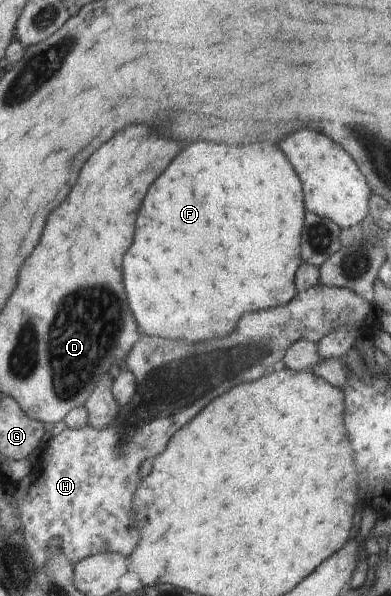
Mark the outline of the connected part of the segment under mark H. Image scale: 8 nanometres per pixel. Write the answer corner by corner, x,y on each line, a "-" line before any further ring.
320,282
310,287
308,290
297,291
296,296
285,306
273,307
270,310
259,310
259,312
247,312
241,316
239,320
239,326
235,330
237,336
231,334
231,338
217,338
217,340
207,340
207,342
197,342
197,344
189,344
189,342
171,342
171,340
163,340
163,338
155,338
155,336
141,336
137,340
133,347
129,350
126,355
127,366
129,371
133,374
135,380
135,393
133,394
132,400
128,402
126,406
120,408
117,412
117,417
108,425
105,429
97,429
93,426
86,425
79,429
65,428
61,434
53,436
47,446
41,449
42,451
38,454
38,461
33,466
33,473
37,476
37,480
33,480
29,484
29,490
27,490
27,496
19,503
18,510
20,511
20,525
23,529
22,538
24,539
26,548
29,550
30,558
32,562
35,563
39,570
42,570
42,566
50,562
52,556
52,550
50,547
53,544
54,539
59,539
61,546
60,550
63,555
75,566
77,562
80,562
83,558
89,557
93,554
98,553
118,553
125,558
133,553
133,550
138,544
138,533
136,529
132,526
132,508
131,508
131,496
133,492
137,489
138,483
141,480
139,474
139,467
141,463
147,458
154,458
158,456
161,452
165,451
167,447
169,438
175,430
179,430
183,424
187,424
195,414
199,414
199,410
213,398
217,398
219,394
231,390
235,384
239,382
249,382
249,378
261,378
261,376
270,374
275,368
277,362
282,361
285,352
292,346
296,341
304,339
313,343
319,343
327,334
331,331
337,329
338,327
351,327
358,331
358,336
361,338
363,333
361,332
367,326
365,322
365,316
371,310
373,310
374,304
366,302
363,298
354,294
351,290
345,289
344,287
330,287

